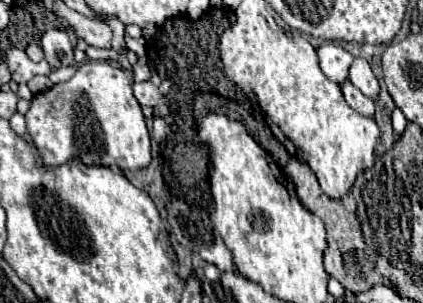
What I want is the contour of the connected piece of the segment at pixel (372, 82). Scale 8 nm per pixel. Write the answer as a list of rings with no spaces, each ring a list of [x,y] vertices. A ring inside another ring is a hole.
[[[355,58],[353,60],[353,66],[349,70],[349,80],[367,98],[377,100],[377,96],[379,96],[379,82],[377,82],[377,78],[375,78],[375,74],[373,74],[373,70],[371,70],[367,60],[363,60],[363,58]]]

